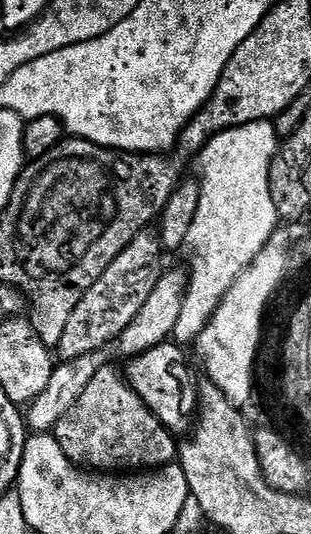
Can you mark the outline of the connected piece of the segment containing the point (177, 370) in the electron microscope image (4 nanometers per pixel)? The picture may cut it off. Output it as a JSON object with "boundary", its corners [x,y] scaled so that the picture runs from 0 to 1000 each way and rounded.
{"boundary":[[[537,637],[521,646],[447,663],[441,670],[415,672],[408,685],[418,687],[405,700],[399,693],[402,713],[415,715],[437,742],[450,742],[479,770],[566,816],[614,803],[611,779],[592,760],[624,753],[624,715],[611,710],[611,685],[598,680],[598,663],[585,655],[595,654],[582,646]]]}

